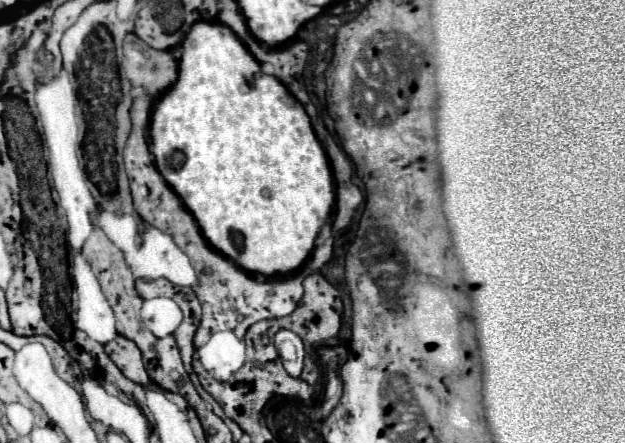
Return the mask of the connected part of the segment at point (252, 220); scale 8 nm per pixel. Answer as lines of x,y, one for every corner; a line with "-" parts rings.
196,22
186,40
182,42
182,56
178,64
178,80
176,84
158,100
156,110
152,114
152,124
150,124
150,152
154,154
156,168
164,176
164,180
172,186
172,190
180,196
180,200
186,204
194,220
198,222
204,238
226,258
230,258
236,266
240,266
246,272
262,274
266,278
272,276
288,276
294,270
298,270
310,256
316,238
320,234
320,228
326,224
326,220
332,214
334,206
334,180
332,180
332,170
330,162
326,158
326,152
322,144
318,142
310,118
304,110
304,106
288,92
288,88
274,76
268,76
262,72
260,64
256,58
246,50
246,46
240,42
240,38
224,24
220,22

